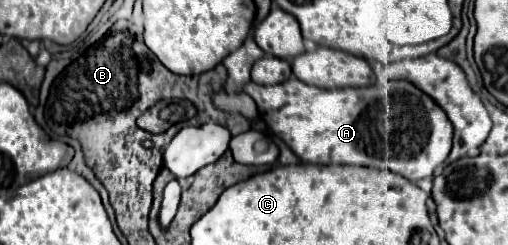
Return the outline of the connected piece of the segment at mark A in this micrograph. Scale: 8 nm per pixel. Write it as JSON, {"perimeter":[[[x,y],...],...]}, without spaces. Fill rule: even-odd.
{"perimeter":[[[291,77],[279,85],[251,83],[247,85],[245,93],[255,99],[259,113],[263,121],[271,127],[271,131],[281,137],[291,147],[291,151],[305,163],[377,167],[403,175],[409,181],[417,181],[433,175],[435,167],[441,165],[451,151],[451,121],[447,119],[445,111],[411,81],[381,79],[377,81],[377,85],[363,89],[319,89],[299,81],[297,77]]]}

